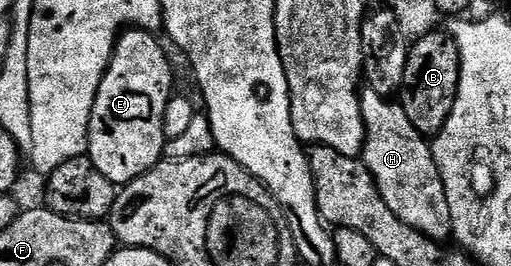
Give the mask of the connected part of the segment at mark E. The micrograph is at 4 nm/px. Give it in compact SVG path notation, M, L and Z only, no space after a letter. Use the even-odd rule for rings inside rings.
M125 31L120 34L112 50L112 58L98 87L98 95L92 100L92 118L88 128L88 151L86 156L102 171L102 175L112 178L118 187L128 184L133 177L140 177L144 170L151 169L162 157L162 122L170 100L168 93L168 57L160 50L160 45L152 41L148 31Z

